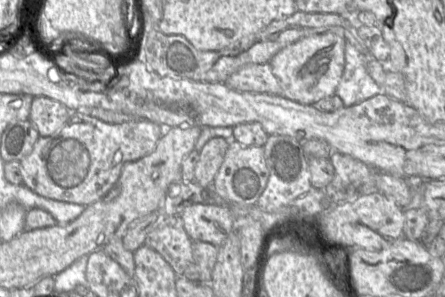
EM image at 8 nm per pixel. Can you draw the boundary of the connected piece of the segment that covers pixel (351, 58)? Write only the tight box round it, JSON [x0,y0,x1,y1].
[336,41,384,107]

